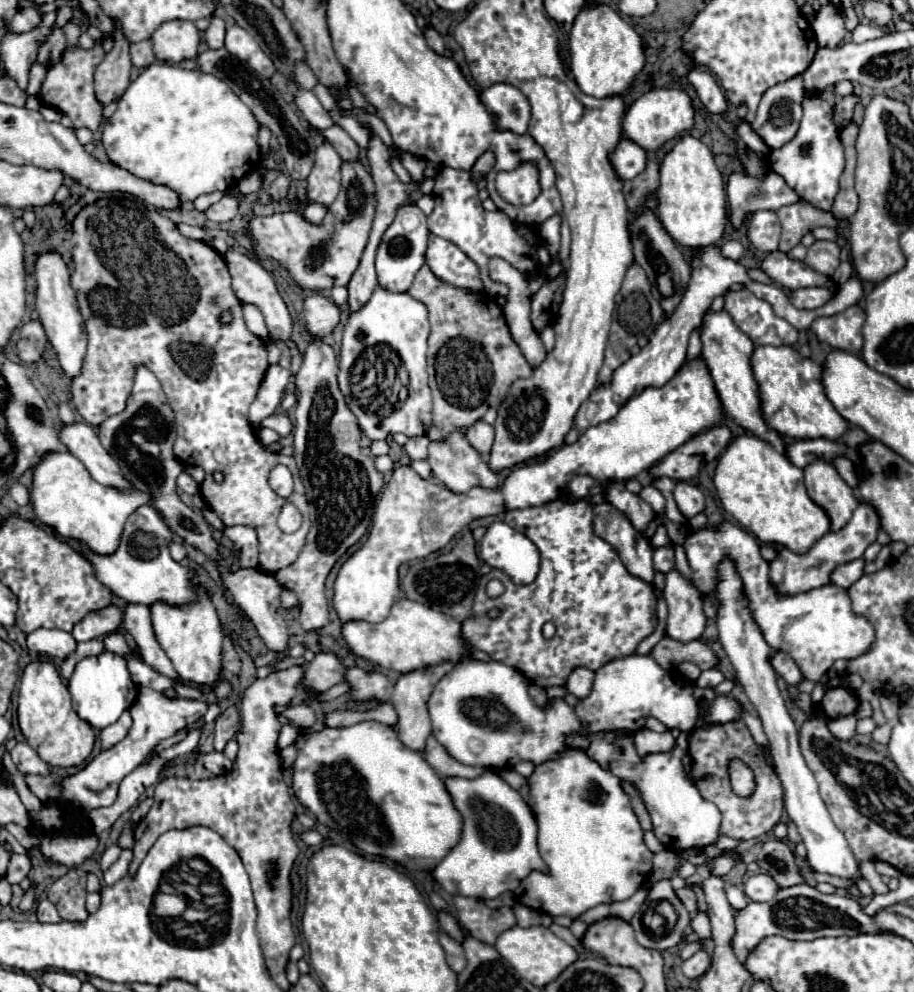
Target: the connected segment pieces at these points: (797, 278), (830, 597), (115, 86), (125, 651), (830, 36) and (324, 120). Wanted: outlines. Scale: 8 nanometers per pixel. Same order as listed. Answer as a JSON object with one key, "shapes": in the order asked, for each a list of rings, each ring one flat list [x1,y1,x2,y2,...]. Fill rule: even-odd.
{"shapes":[[[771,251,763,261,761,261,761,271,767,271,767,275,783,285,785,289,793,291,799,287,831,287,833,281,809,267,805,267,803,261,795,261,789,259,785,253,781,251]],[[721,521,715,527,689,531,685,535,683,547,687,553,689,567,693,571,693,583,703,595,717,591,717,567,723,559,729,559,735,565,735,571,743,583,741,591,749,603,753,621,763,633,763,639,773,651,789,653,801,667,805,679,821,681,837,659,859,657,871,647,875,639,873,627,865,617,855,615,851,611,851,601,845,589,825,585,797,595,779,593,769,579,769,563,759,555,755,535,741,529,739,525,731,521]],[[119,25,113,31,113,41,115,41,113,51,105,55,105,59,95,71,95,95,101,105,117,101,131,83,133,65,129,57,129,43,125,41]],[[111,633,111,635,105,635,103,637,103,645,107,651,113,651,117,655,129,655,131,653,131,647,125,643,123,635,121,633]],[[829,3,817,11,817,17,811,23,811,29,815,33,815,41,819,47,831,47,833,49,845,39,847,29,845,29,841,15,843,15,841,9,833,3]],[[299,89,295,95,295,103,299,107,299,111,303,113,303,117,315,127,315,129,327,129,331,125,335,125,335,121,329,117,329,113,323,109,323,105,319,103,319,99,305,89]]]}

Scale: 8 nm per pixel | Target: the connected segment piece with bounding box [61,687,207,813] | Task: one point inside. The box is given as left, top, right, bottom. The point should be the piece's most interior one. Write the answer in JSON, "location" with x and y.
{"location":[155,716]}

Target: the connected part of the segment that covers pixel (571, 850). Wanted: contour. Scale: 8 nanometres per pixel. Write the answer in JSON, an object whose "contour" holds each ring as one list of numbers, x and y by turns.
{"contour":[[573,749,565,751,559,759,537,765,529,777,529,789,529,807,537,821,537,845,549,873,533,871,521,881,521,887,515,891,521,905,553,917,577,917,599,903,625,901,645,885,653,853,643,843,643,829,629,805,629,797,621,789,619,777,601,769,581,749]]}

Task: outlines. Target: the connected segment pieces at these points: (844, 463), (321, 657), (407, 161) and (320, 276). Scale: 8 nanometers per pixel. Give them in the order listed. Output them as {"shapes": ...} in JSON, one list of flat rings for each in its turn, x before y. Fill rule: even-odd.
{"shapes":[[[839,457,839,459,835,459,835,469,839,471,839,475,845,479,845,483,849,485,849,487,857,487,859,485,859,477,857,477,857,471,855,471,855,465,849,461,849,459,845,459,845,457]],[[317,653,307,663,303,683,311,691,327,691,343,681,343,665,335,653]],[[401,153,401,163,409,171,413,183,421,183,425,179,427,163,423,163,423,159,417,159,415,155,409,155,409,153]],[[359,161,343,163,341,175,341,191,337,199,327,207,327,215,319,225,309,223,299,213,289,211,269,217,253,217,245,227,245,235,251,237,257,247,261,247,263,255,277,261,291,275,291,279,307,291,347,285,359,265,361,253,371,233,377,205,375,183,371,175,363,169]]]}

